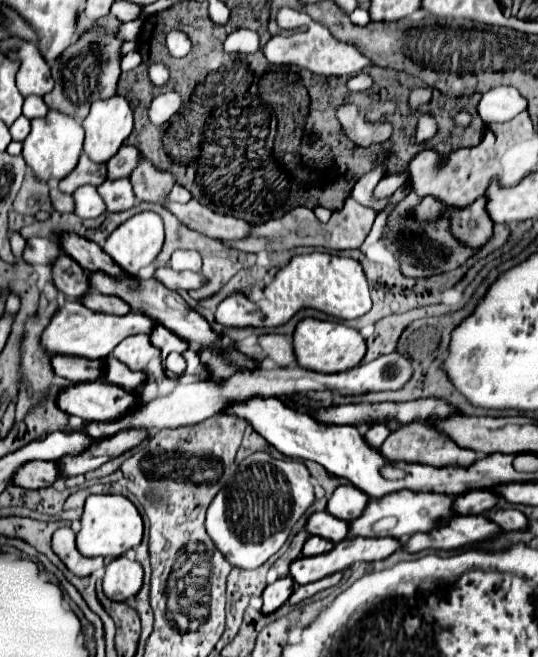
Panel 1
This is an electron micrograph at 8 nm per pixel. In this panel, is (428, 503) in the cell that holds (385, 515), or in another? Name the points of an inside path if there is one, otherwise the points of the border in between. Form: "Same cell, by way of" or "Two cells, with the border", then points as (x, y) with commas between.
Same cell, by way of (406, 507)

